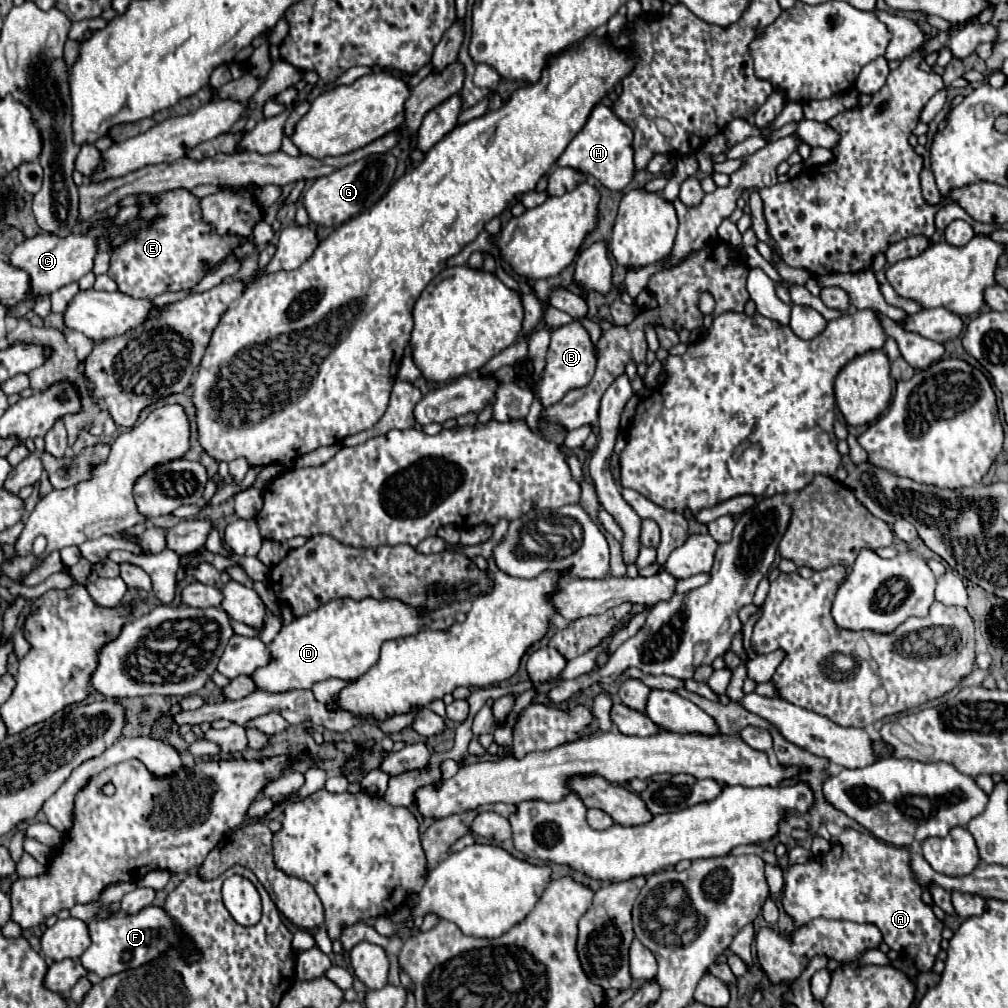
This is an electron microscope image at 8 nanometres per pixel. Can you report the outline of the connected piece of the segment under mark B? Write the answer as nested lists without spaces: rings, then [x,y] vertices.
[[[572,321],[564,327],[558,327],[552,331],[550,347],[546,353],[546,365],[542,371],[542,379],[534,379],[532,393],[540,399],[544,407],[554,405],[560,401],[570,389],[578,389],[590,383],[596,369],[596,355],[594,355],[594,343],[590,341],[588,331],[580,325],[580,321]]]

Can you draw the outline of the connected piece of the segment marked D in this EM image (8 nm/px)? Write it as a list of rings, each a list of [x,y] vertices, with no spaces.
[[[336,599],[328,601],[322,605],[318,611],[312,611],[310,615],[298,617],[292,623],[284,625],[280,633],[274,637],[272,643],[266,645],[270,653],[270,661],[264,667],[258,667],[250,677],[256,685],[258,691],[268,691],[268,693],[286,693],[292,689],[310,689],[314,683],[324,681],[324,679],[344,679],[352,681],[364,675],[370,667],[378,663],[380,657],[380,647],[384,641],[396,639],[396,637],[406,637],[418,633],[422,613],[414,607],[406,607],[404,603],[398,603],[396,599],[362,599],[362,603],[354,603],[352,599]]]

